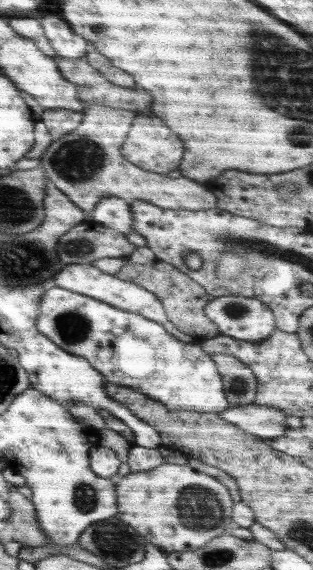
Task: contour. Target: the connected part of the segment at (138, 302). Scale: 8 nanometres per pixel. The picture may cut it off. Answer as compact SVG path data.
M75 264L63 267L57 275L52 277L50 285L59 286L75 293L81 293L131 313L138 313L139 316L149 318L151 321L161 324L167 330L167 333L176 337L179 341L184 341L185 343L195 342L193 337L177 329L177 326L166 314L161 300L154 293L142 288L140 285L135 285L133 282L122 280L115 275L107 275L107 273L99 271L99 269L95 269L91 264Z

